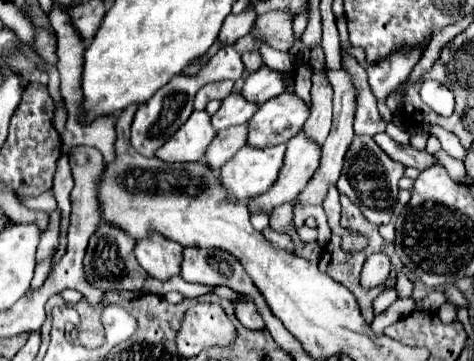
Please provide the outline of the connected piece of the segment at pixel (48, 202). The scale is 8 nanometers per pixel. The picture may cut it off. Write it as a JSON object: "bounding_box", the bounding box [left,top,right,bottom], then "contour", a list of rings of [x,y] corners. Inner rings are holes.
{"bounding_box":[21,190,57,212],"contour":[[[47,190],[43,194],[39,194],[37,198],[25,198],[21,200],[27,208],[31,210],[45,210],[45,212],[51,212],[57,208],[57,202],[55,202],[55,196],[53,196],[53,190]]]}

